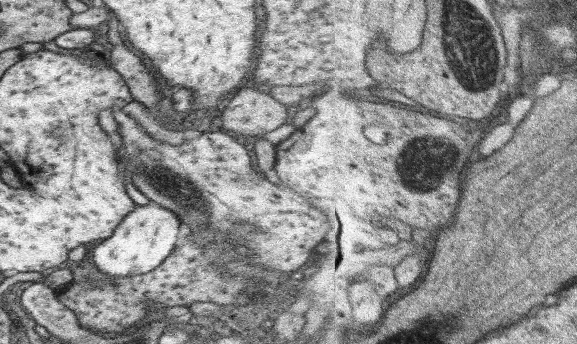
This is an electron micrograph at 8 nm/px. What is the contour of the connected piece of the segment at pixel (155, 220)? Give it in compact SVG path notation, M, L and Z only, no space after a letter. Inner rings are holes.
M148 202L148 205L135 205L113 229L110 237L101 240L99 244L92 248L92 268L96 269L98 273L106 276L122 277L131 275L140 275L148 273L160 267L163 261L168 257L168 254L173 250L176 243L181 236L181 221L173 211L166 208L161 208L157 203Z

